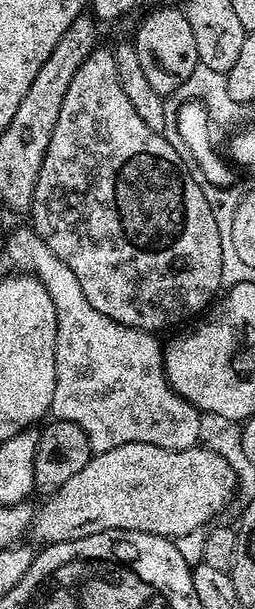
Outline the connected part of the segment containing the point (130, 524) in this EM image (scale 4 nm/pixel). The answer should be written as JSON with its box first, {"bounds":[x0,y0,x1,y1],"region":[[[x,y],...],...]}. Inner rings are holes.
{"bounds":[32,443,239,546],"region":[[[125,443],[106,453],[94,453],[87,467],[54,489],[46,500],[50,501],[34,516],[32,540],[47,546],[112,529],[147,531],[176,539],[204,530],[212,517],[228,507],[239,486],[223,455],[213,447],[201,448],[164,449],[151,443]]]}

